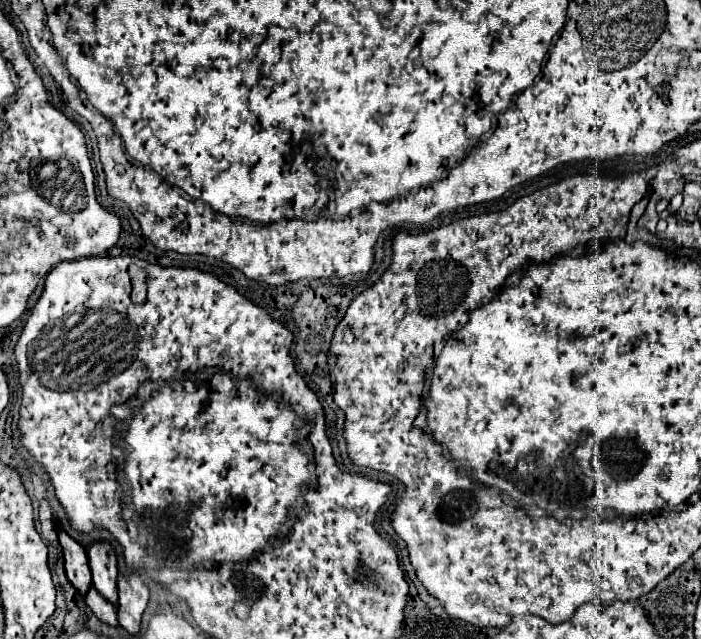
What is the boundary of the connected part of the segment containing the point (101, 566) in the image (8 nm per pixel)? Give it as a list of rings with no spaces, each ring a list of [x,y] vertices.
[[[97,541],[89,547],[91,579],[97,591],[117,607],[117,555],[109,543]]]

